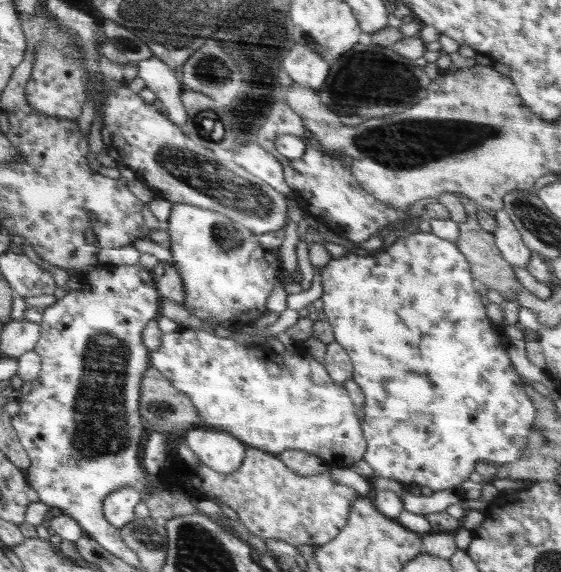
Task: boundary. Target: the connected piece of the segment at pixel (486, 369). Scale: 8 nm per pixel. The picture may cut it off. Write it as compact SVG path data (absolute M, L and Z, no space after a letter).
M418 230L409 236L399 236L386 249L386 252L375 257L345 254L341 259L332 260L321 272L320 298L324 305L325 320L331 324L334 340L349 354L353 364L352 379L365 395L365 416L361 419L360 426L368 446L363 459L373 469L374 477L394 479L405 484L414 483L420 487L429 487L433 491L454 491L461 482L469 479L469 474L474 471L477 462L499 465L519 459L526 446L536 409L508 356L508 338L496 330L494 323L486 318L486 306L483 305L482 296L477 291L477 281L473 279L469 263L454 242L441 239L432 232Z

